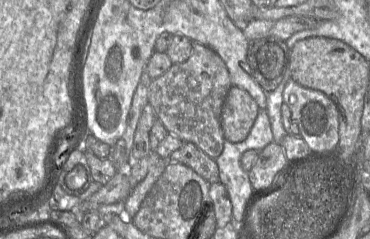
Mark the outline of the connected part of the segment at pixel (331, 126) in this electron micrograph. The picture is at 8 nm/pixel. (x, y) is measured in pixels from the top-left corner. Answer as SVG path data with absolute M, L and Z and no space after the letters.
M292 79L286 84L282 97L290 108L291 118L298 127L300 137L308 147L318 152L321 158L340 159L339 112L336 104L323 92L303 87Z

